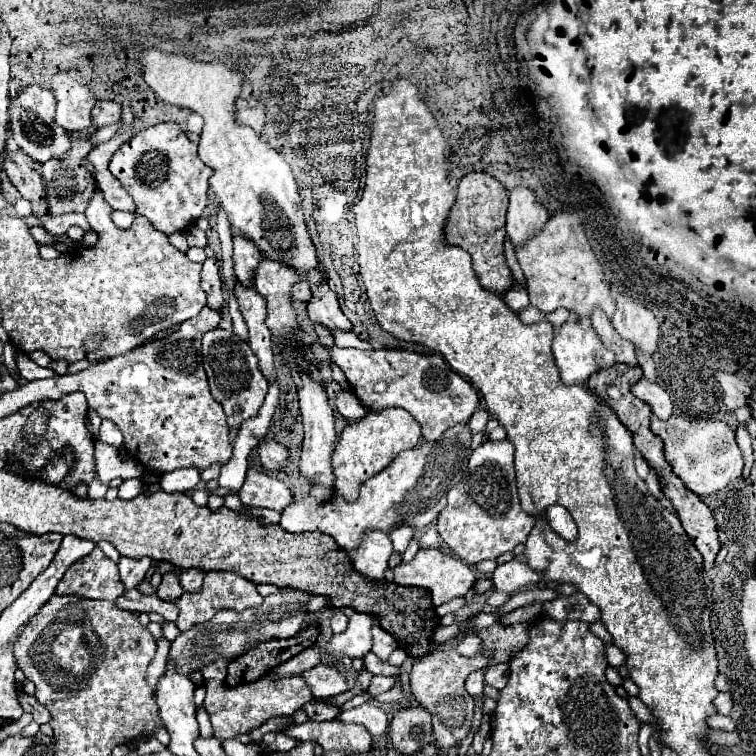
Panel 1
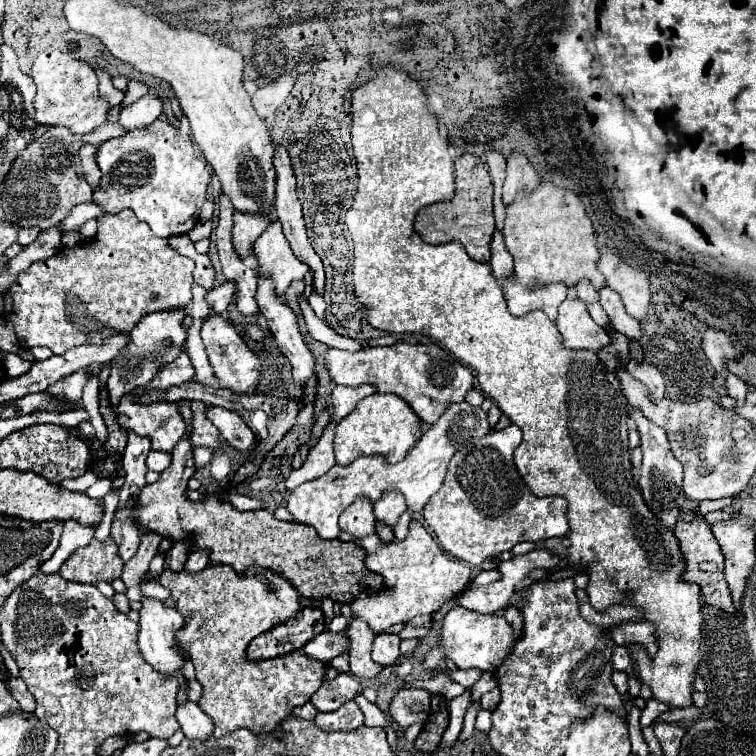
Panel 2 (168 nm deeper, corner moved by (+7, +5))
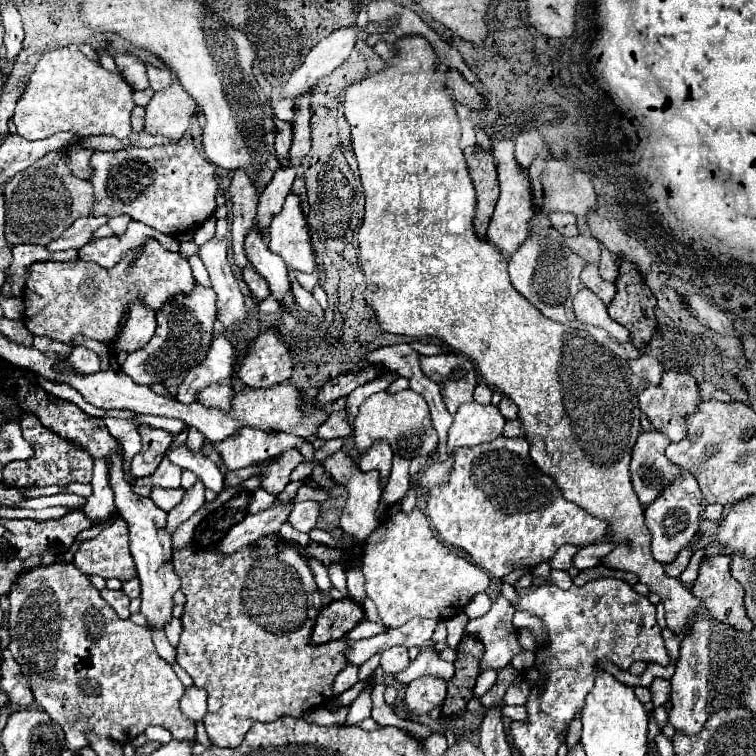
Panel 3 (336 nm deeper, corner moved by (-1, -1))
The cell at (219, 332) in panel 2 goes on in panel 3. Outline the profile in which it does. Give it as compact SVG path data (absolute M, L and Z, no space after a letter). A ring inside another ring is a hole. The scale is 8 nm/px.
M213 237L199 247L199 257L203 259L211 277L211 287L217 293L217 319L227 327L227 331L233 331L235 325L245 319L247 305L227 259L227 239Z

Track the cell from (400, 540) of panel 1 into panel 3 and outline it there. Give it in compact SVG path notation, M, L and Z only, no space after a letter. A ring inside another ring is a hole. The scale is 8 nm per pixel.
M393 455L393 469L389 475L389 483L387 489L381 497L381 501L387 507L393 507L395 503L399 503L405 493L409 489L409 459L401 457L401 455Z

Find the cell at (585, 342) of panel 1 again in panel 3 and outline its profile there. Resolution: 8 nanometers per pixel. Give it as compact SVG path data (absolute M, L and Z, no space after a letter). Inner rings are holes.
M581 287L581 291L573 299L573 307L575 307L575 315L581 323L589 323L589 325L605 329L619 343L629 341L629 331L609 317L607 305L595 293L591 293L587 287Z

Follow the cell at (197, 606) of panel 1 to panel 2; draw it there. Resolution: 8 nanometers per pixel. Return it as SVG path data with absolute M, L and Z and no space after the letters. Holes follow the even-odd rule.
M209 565L207 569L189 575L189 573L173 573L163 571L159 577L163 587L169 587L171 599L175 601L175 609L185 619L183 631L177 633L181 647L189 653L191 663L195 665L197 681L203 685L203 695L199 707L213 719L215 731L213 737L225 737L235 729L253 729L253 733L269 733L273 731L295 707L301 707L309 701L309 697L321 687L327 665L321 661L313 661L299 651L287 653L283 657L265 659L265 661L249 661L245 657L245 649L253 637L273 629L275 625L291 619L301 609L299 593L285 581L281 575L251 567L245 577L239 577L227 565Z

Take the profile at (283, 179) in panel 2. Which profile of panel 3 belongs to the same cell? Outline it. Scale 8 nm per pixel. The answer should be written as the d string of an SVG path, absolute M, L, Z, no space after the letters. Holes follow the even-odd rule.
M275 117L275 125L277 125L277 137L275 137L275 151L277 151L277 159L279 163L287 163L287 149L291 147L291 123L287 121L279 121Z

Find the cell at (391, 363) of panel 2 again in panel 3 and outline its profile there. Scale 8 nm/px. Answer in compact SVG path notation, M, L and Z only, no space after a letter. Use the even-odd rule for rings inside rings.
M431 355L421 357L423 373L441 387L441 397L451 415L459 405L473 401L477 375L473 363L463 355Z

